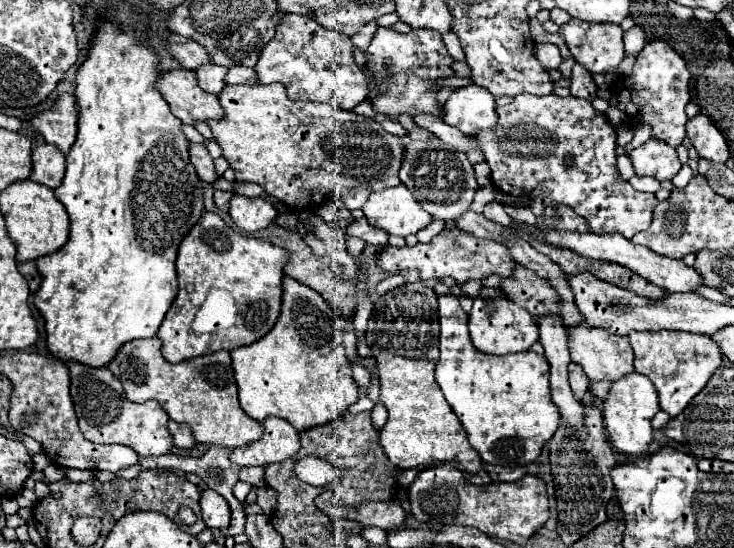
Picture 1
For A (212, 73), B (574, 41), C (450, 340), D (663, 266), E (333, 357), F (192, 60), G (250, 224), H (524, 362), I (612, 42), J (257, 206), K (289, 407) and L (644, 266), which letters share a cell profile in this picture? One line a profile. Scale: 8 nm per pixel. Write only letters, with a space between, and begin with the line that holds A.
A
B I
C H
D L
E K
F
G J

